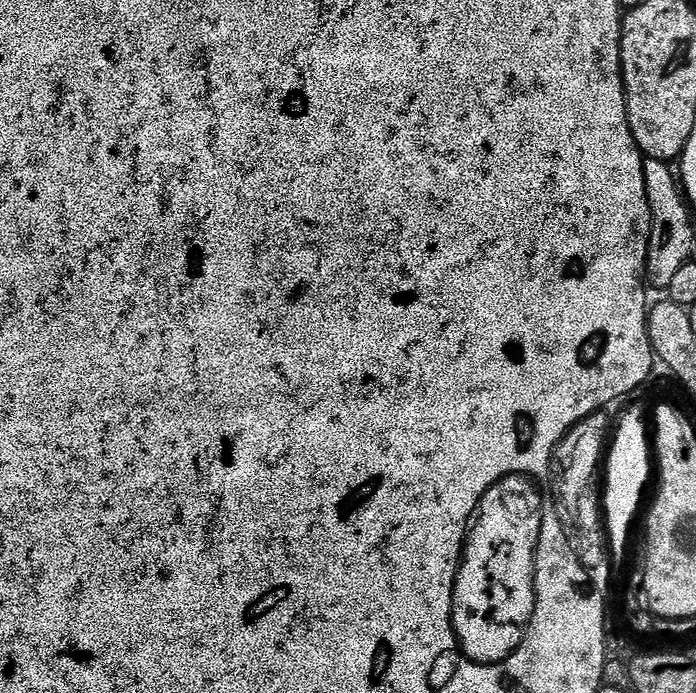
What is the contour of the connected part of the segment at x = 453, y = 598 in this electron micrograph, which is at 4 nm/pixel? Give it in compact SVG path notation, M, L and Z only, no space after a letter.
M505 472L488 484L481 496L476 497L468 512L469 529L464 546L455 552L454 580L447 597L452 644L457 654L462 654L476 665L494 665L504 661L511 653L519 652L527 643L538 600L538 546L544 533L542 518L557 511L550 472Z

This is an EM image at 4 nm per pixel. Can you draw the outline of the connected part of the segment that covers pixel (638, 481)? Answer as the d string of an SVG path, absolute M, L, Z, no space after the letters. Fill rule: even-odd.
M632 405L622 416L618 426L615 425L604 458L606 470L606 486L602 490L602 514L608 537L610 558L620 558L622 541L626 524L636 506L636 498L646 493L647 482L652 471L652 442L650 430L646 428L644 410L638 405ZM612 498L612 500L609 500ZM630 498L630 500L626 500Z

